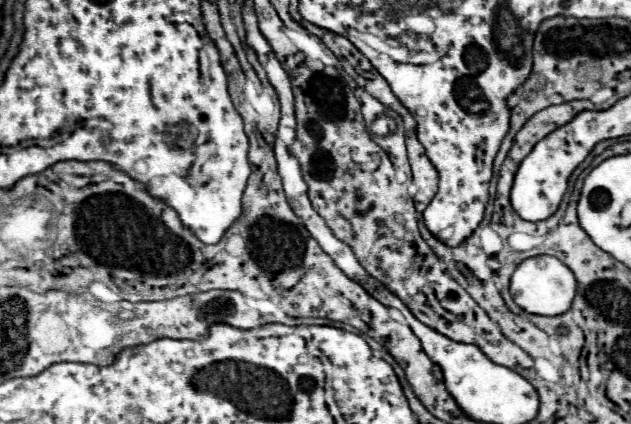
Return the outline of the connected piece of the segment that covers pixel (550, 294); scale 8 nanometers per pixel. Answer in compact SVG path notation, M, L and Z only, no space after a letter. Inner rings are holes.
M532 256L516 266L510 278L510 294L514 302L528 314L556 316L564 314L576 296L576 278L566 264L554 256Z

